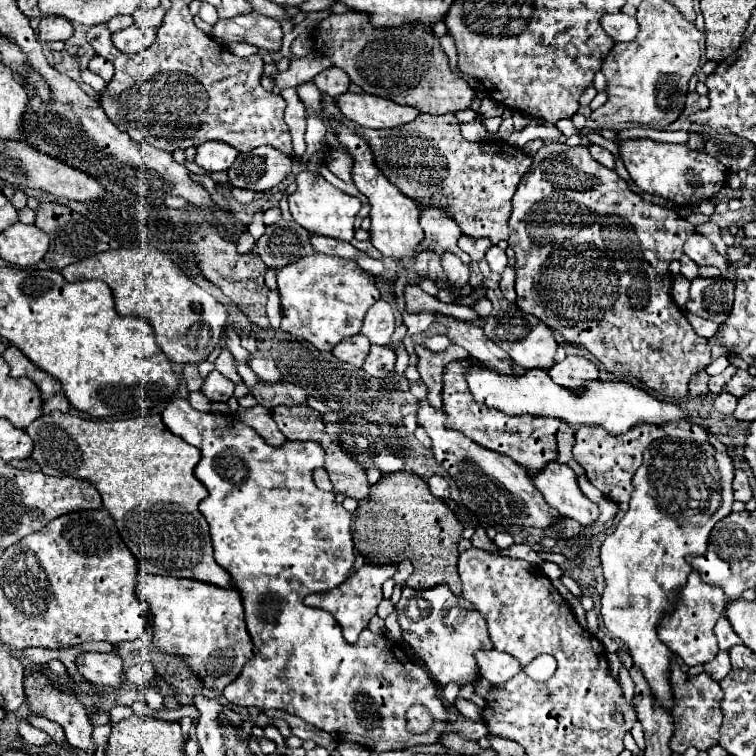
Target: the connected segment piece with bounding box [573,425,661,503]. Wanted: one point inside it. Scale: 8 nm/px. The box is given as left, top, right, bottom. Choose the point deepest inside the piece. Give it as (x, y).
(610, 461)

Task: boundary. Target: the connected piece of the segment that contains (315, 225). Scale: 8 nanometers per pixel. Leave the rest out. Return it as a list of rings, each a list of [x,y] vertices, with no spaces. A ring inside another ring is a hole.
[[[301,171],[295,175],[297,191],[289,195],[289,211],[293,219],[303,225],[307,231],[315,235],[325,235],[325,237],[335,237],[343,241],[351,241],[355,233],[355,219],[361,209],[361,201],[357,197],[351,197],[331,183],[327,183],[319,173],[313,171]]]

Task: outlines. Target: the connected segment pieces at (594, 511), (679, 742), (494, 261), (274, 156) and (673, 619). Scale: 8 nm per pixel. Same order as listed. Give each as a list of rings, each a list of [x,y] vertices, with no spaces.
[[[551,461],[539,473],[529,477],[539,493],[543,493],[543,499],[563,517],[575,519],[581,525],[589,525],[599,517],[597,505],[579,491],[577,475],[569,465]]]
[[[677,663],[671,665],[671,687],[675,695],[675,719],[679,721],[679,727],[675,729],[671,737],[671,751],[685,753],[687,747],[697,747],[699,751],[707,751],[711,745],[719,741],[719,727],[721,727],[721,709],[719,699],[723,697],[723,691],[717,681],[707,677],[707,673],[699,675],[687,675],[681,671]]]
[[[493,245],[493,247],[487,251],[485,259],[487,259],[487,263],[491,265],[491,271],[495,271],[495,273],[503,273],[503,271],[507,269],[507,265],[509,265],[509,259],[507,259],[505,251],[501,251],[497,245]]]
[[[259,147],[245,155],[239,153],[227,173],[233,187],[267,191],[277,187],[291,173],[291,167],[291,157],[283,155],[275,147]]]
[[[691,571],[685,587],[679,593],[677,609],[663,617],[659,623],[659,639],[675,653],[679,655],[687,665],[699,665],[711,661],[711,657],[717,655],[717,639],[713,635],[713,627],[717,619],[725,611],[725,593],[721,587],[707,585],[701,581],[697,571]]]

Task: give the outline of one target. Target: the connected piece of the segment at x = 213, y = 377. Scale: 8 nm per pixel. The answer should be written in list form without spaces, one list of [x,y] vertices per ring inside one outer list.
[[[211,371],[201,391],[213,401],[229,401],[229,397],[233,395],[233,389],[235,389],[233,381],[227,381],[227,377],[223,377],[219,371]]]

